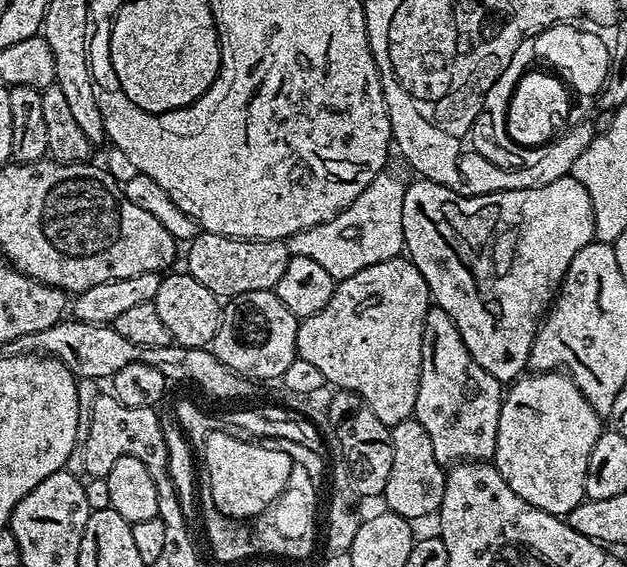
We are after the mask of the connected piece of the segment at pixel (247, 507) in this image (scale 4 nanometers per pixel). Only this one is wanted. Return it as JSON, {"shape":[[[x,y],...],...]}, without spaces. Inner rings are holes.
{"shape":[[[211,431],[202,445],[204,470],[208,473],[206,488],[210,496],[214,496],[218,512],[222,512],[228,518],[253,518],[254,515],[261,514],[280,495],[282,488],[286,488],[286,480],[290,480],[290,468],[294,464],[290,455],[275,451],[271,444],[259,446],[256,442],[248,441],[247,437],[236,438],[224,431]]]}

